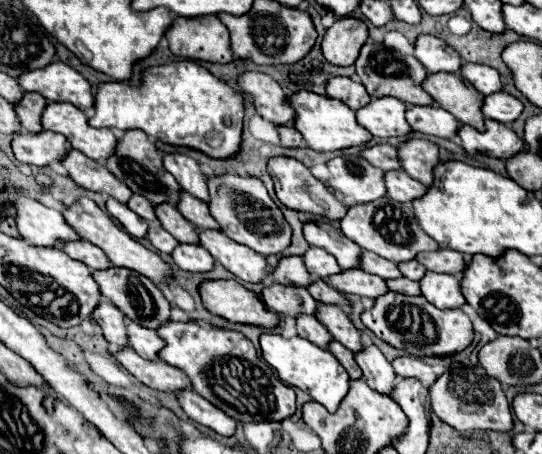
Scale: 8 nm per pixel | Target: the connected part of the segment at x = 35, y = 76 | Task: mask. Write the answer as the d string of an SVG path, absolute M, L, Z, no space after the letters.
M60 60L50 62L48 68L28 70L20 74L18 84L26 92L38 92L46 100L70 102L80 110L86 110L88 106L92 106L92 100L94 100L92 88L84 80L84 76Z

